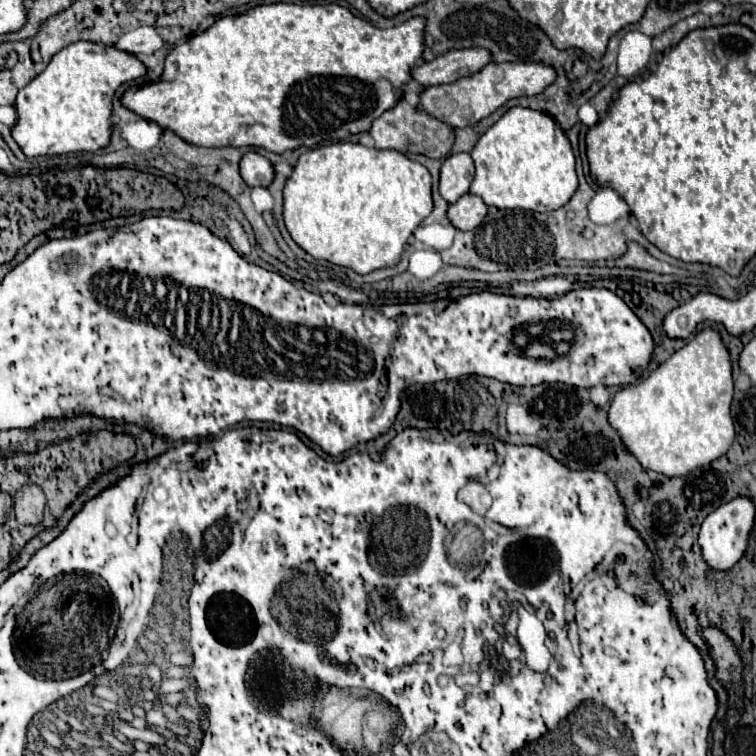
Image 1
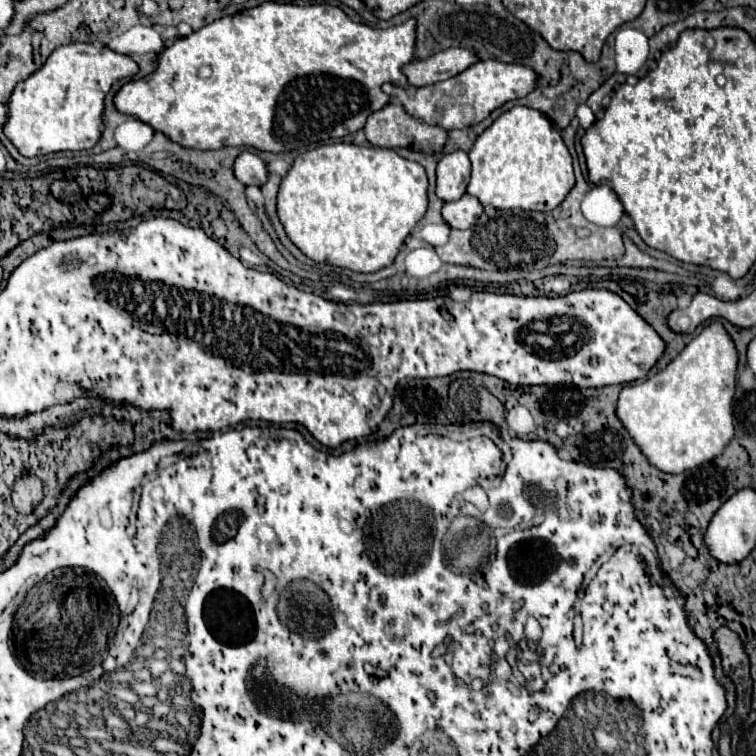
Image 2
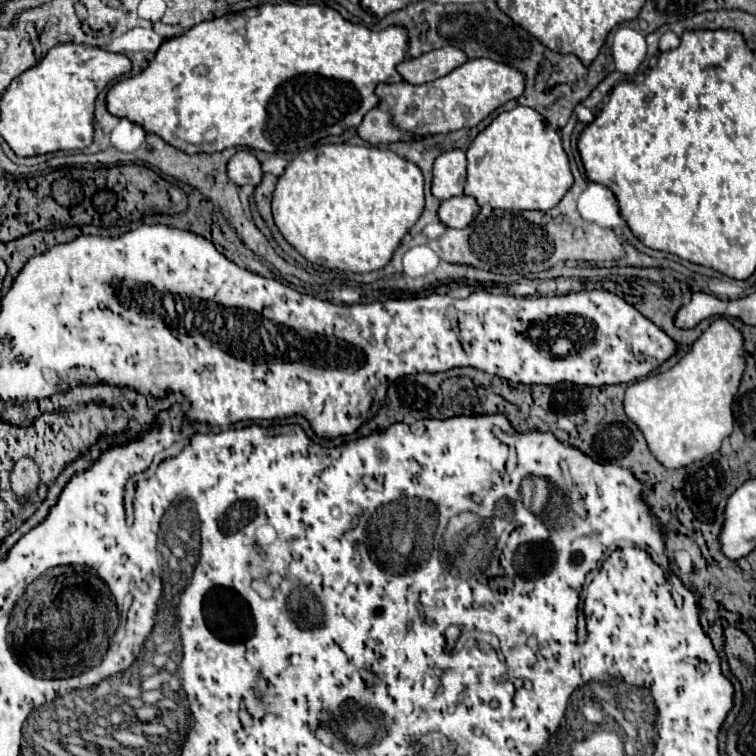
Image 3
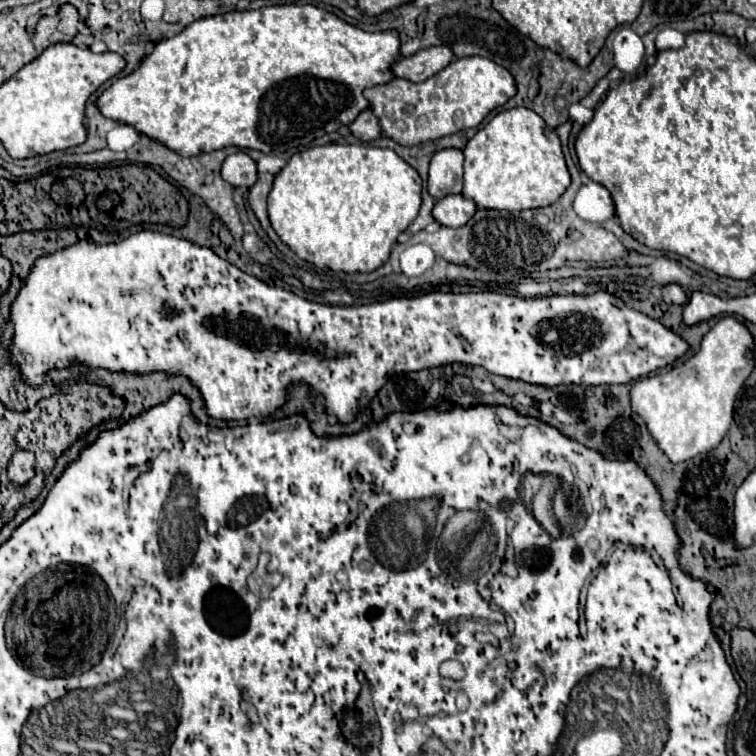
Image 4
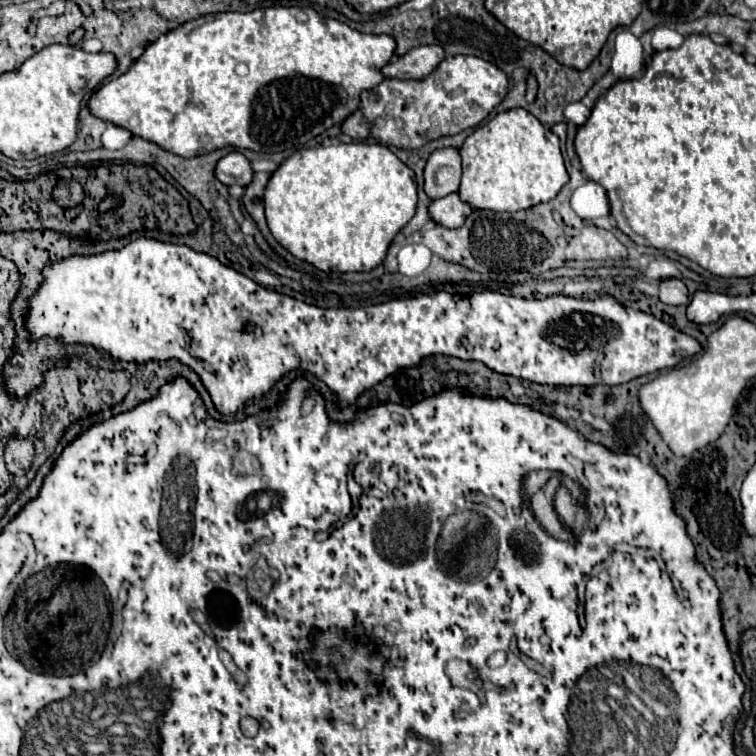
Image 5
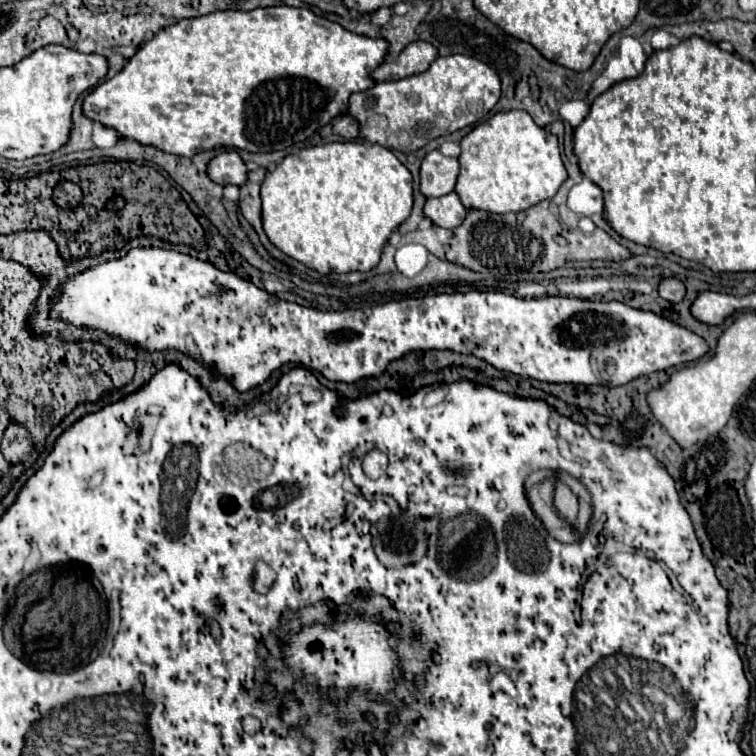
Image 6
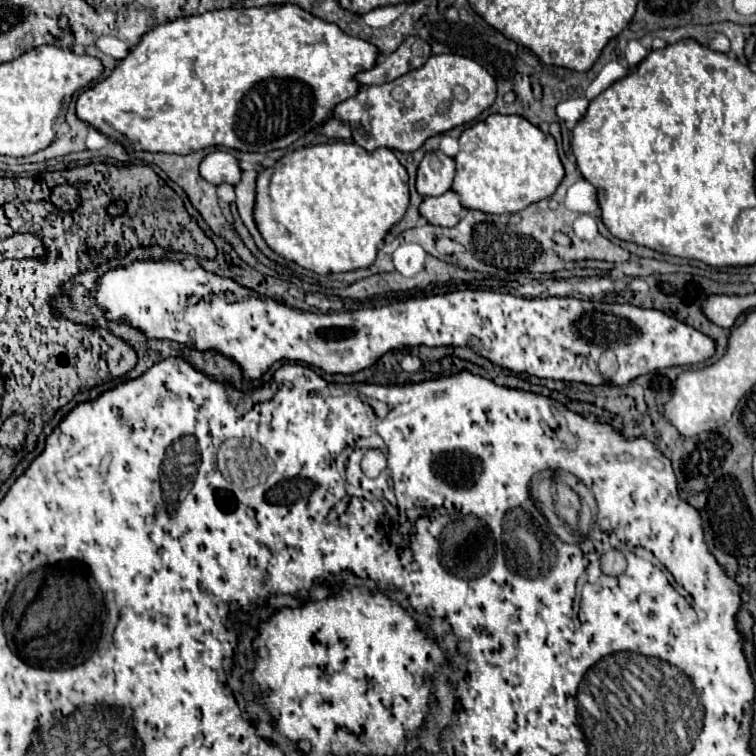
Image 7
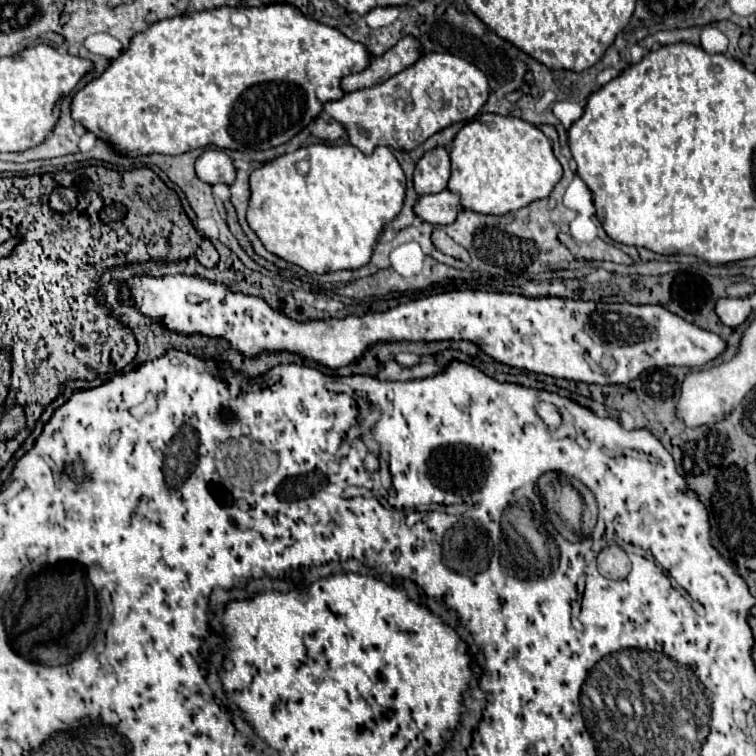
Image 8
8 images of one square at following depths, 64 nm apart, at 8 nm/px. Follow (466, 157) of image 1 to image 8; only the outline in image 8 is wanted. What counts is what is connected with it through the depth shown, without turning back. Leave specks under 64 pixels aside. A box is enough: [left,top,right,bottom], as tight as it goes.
[414,148,450,194]

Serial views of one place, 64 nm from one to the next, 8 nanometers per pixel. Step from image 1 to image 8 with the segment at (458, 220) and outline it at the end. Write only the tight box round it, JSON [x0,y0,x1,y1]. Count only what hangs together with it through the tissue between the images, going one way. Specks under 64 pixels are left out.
[414,190,460,226]

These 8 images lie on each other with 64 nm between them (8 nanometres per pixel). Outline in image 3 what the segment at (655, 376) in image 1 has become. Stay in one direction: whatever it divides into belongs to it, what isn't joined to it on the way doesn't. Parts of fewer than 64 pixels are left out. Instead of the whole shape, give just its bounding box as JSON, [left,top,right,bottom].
[624,318,746,468]

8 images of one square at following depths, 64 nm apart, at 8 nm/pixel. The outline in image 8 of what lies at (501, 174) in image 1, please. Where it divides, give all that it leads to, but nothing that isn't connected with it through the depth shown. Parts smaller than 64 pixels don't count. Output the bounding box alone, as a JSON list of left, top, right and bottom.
[448,114,562,216]

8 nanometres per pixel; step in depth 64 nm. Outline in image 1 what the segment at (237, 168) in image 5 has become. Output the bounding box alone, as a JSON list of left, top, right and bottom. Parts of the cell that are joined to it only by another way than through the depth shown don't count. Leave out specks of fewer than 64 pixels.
[240,152,274,188]

